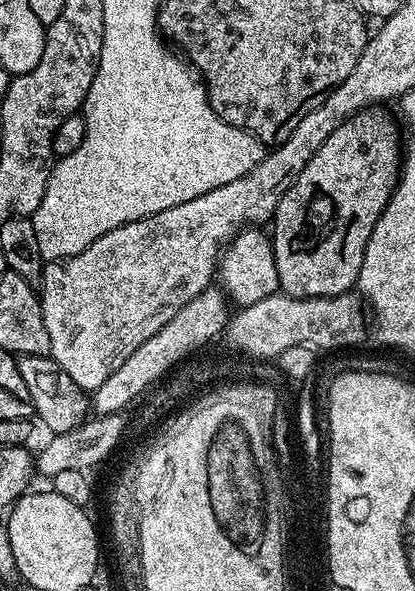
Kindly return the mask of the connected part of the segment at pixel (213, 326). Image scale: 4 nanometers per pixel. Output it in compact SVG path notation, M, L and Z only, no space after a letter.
M211 286L196 294L192 302L176 310L172 322L164 322L164 326L156 334L152 334L148 342L138 347L136 354L131 354L106 381L100 382L100 386L93 389L93 411L99 416L122 412L137 396L145 397L155 385L166 380L179 364L201 353L201 348L212 343L221 332L223 335L227 331L231 315L231 305L217 287Z

